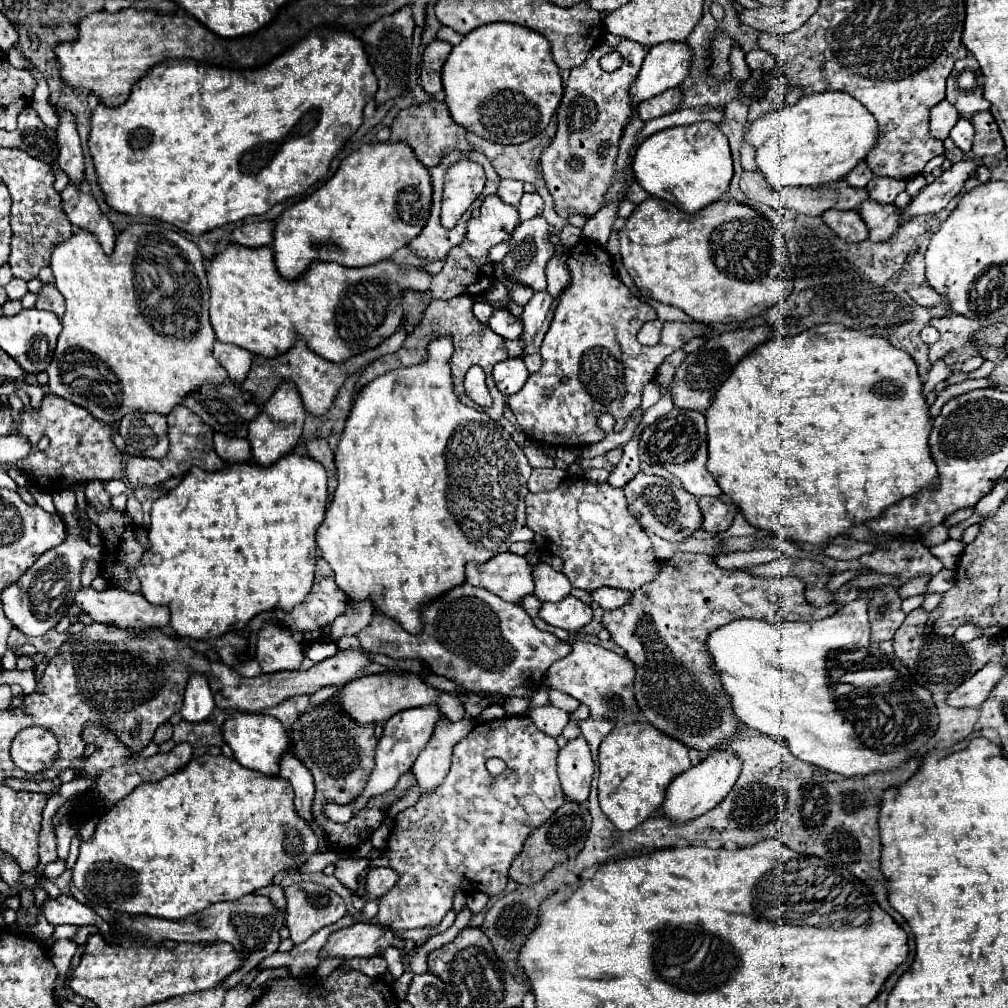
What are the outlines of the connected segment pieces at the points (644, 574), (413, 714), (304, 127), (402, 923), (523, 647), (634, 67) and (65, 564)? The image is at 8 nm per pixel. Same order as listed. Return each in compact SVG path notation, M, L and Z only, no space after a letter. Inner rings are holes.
M567 474L563 482L549 492L537 492L537 494L527 494L527 526L535 532L537 550L549 552L553 556L559 556L563 560L563 574L569 578L569 582L575 588L593 592L601 586L607 588L621 588L635 592L643 584L655 580L661 572L659 558L655 556L653 544L647 538L645 530L639 526L639 522L629 514L627 510L627 500L623 490L611 488L607 482L605 484L593 484L583 476Z
M421 706L421 708L409 708L403 710L395 716L391 716L385 722L383 728L383 736L377 740L377 748L375 748L375 768L369 776L369 782L365 786L365 790L361 792L361 796L345 806L335 806L333 802L327 802L325 810L327 816L336 823L346 823L355 816L355 812L359 812L361 808L367 806L367 802L379 794L385 794L389 790L393 790L399 782L399 778L411 770L413 762L417 760L417 756L421 754L421 750L427 746L431 734L433 734L433 726L439 720L439 710L435 710L435 706Z
M321 30L299 42L295 50L287 50L287 54L281 54L271 64L249 70L243 78L241 70L223 70L215 66L199 66L195 62L179 62L179 60L167 60L159 66L151 68L145 78L141 78L129 96L129 100L123 106L109 108L99 104L93 110L91 116L91 132L89 132L89 152L95 164L97 172L97 184L105 194L105 202L111 210L131 216L153 216L163 222L169 222L177 226L179 230L185 230L193 236L201 236L213 228L221 228L229 222L243 220L247 216L259 216L271 210L275 204L293 198L297 194L303 194L309 186L313 186L317 180L321 180L339 148L357 132L357 128L363 124L363 108L365 104L375 96L377 82L375 74L371 74L371 66L367 66L367 56L363 54L363 42L359 42L357 36L341 32L341 30Z
M505 716L505 718L499 718L499 720L491 720L491 722L479 722L475 724L475 728L455 746L455 752L453 752L453 762L451 762L451 768L445 776L445 782L441 786L437 786L431 794L423 794L423 798L417 800L415 806L399 812L395 816L395 826L391 830L391 836L387 840L387 856L389 856L389 868L393 868L397 874L399 874L399 880L397 884L385 894L381 896L381 902L379 902L379 914L377 914L377 920L381 926L387 926L391 930L409 930L409 928L427 928L427 926L437 926L443 916L451 910L453 906L453 898L455 898L455 892L463 892L463 894L469 894L469 892L483 892L487 894L489 898L491 896L497 896L501 894L505 888L507 888L507 882L509 882L509 866L511 862L515 860L515 856L521 852L523 848L523 842L525 838L535 830L539 828L541 824L545 824L553 814L555 810L559 810L559 806L563 804L565 800L565 794L561 790L561 784L559 784L559 778L557 778L557 752L559 752L559 746L555 742L555 738L543 734L533 722L529 716ZM487 758L501 758L505 762L505 770L499 774L499 776L491 776L485 768L485 762Z
M461 584L423 606L421 618L425 624L421 636L407 634L399 622L381 614L375 614L371 624L357 636L361 638L361 646L369 652L385 654L393 660L421 660L435 674L459 684L459 688L475 694L501 694L507 698L531 698L533 686L543 682L551 664L571 652L571 644L539 630L519 604L505 602L491 592L469 584Z
M623 42L615 48L599 44L591 50L583 66L571 70L559 114L559 128L551 146L541 154L543 178L549 188L549 194L555 202L555 212L561 218L573 214L583 214L587 218L595 216L603 206L603 194L611 186L613 164L619 148L621 132L631 114L631 102L627 102L627 86L639 74L643 58L649 48L637 42ZM609 50L623 54L623 66L615 72L603 72L599 58Z
M61 490L53 494L53 502L57 512L63 516L67 524L67 540L59 544L55 550L49 550L19 578L19 582L11 584L7 590L1 592L3 600L3 612L11 620L11 624L21 630L27 636L43 636L47 630L55 628L55 624L67 614L67 608L73 604L75 592L81 588L79 576L81 576L81 564L83 558L93 558L101 562L103 558L103 546L89 546L89 542L81 536L77 518L75 518L75 494L73 490Z

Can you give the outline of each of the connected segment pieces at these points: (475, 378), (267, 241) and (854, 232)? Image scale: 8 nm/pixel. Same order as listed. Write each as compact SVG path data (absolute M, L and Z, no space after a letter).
M471 366L471 370L467 372L465 390L479 406L490 407L492 405L492 398L486 384L486 375L480 366Z
M251 222L239 226L231 234L233 244L241 244L247 248L261 248L261 246L271 246L273 238L273 224L271 222Z
M827 210L823 220L847 242L863 242L869 238L869 228L857 210Z

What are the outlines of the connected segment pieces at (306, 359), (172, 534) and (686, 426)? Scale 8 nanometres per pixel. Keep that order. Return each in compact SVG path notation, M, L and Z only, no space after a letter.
M397 330L397 332L395 332L391 338L387 338L387 342L383 342L379 348L367 350L365 354L359 354L359 356L355 356L355 358L349 358L347 362L341 362L341 364L327 362L325 358L321 358L319 354L315 354L313 350L309 350L307 342L299 340L297 346L293 346L293 348L291 348L289 352L285 352L283 356L277 356L277 358L271 358L271 360L269 360L269 358L263 358L263 356L255 356L255 358L253 358L253 366L251 366L251 372L249 372L247 380L241 384L241 388L243 388L245 392L249 392L249 394L255 396L253 402L261 402L261 406L263 406L263 404L271 398L271 394L273 394L283 382L295 382L295 388L297 388L299 396L303 398L305 408L307 408L311 414L321 416L321 414L325 414L325 412L331 408L331 404L333 404L333 400L335 400L339 388L345 384L345 380L347 380L351 374L355 374L359 368L371 364L373 360L377 360L377 358L381 358L381 356L385 356L385 354L397 352L397 350L403 346L405 336L407 336L405 330Z
M287 454L279 462L275 462L269 468L263 466L251 466L251 464L227 464L221 472L205 472L199 468L193 468L185 474L185 478L179 482L179 486L159 500L153 502L151 510L151 526L149 526L149 550L141 558L137 576L141 580L141 594L159 606L167 606L171 610L171 622L175 636L181 638L193 638L193 640L209 640L223 636L231 630L241 630L247 626L249 620L253 620L257 614L267 610L293 610L297 602L303 602L303 598L311 592L313 586L313 568L317 562L317 544L315 544L315 532L319 524L325 518L327 508L327 474L319 462L311 462L305 456L299 454Z
M673 408L667 416L661 416L653 426L641 434L639 458L647 464L659 464L681 480L683 488L695 496L721 496L721 488L705 468L707 460L707 426L705 416L693 410Z

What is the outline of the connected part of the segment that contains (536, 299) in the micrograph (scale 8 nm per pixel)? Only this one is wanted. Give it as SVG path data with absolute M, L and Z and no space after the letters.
M535 292L533 298L527 302L525 310L523 310L523 324L525 324L525 332L521 336L523 344L529 344L535 336L535 332L541 328L545 314L549 312L553 298L549 296L549 292Z

